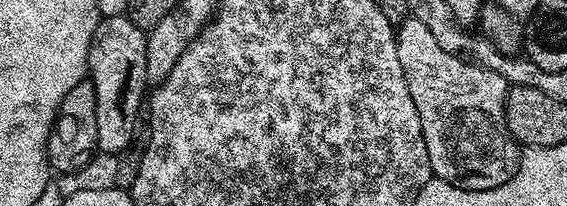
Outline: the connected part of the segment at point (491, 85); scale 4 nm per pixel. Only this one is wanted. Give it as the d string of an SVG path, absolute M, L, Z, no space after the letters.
M407 16L403 22L397 23L396 56L400 56L400 68L406 73L408 92L412 92L412 104L416 104L416 112L420 116L431 175L445 182L450 178L502 178L507 182L518 167L520 146L508 132L508 83L504 76L482 66L473 66L470 62L444 52L444 48L436 44L432 32L428 32L428 27L412 16Z

